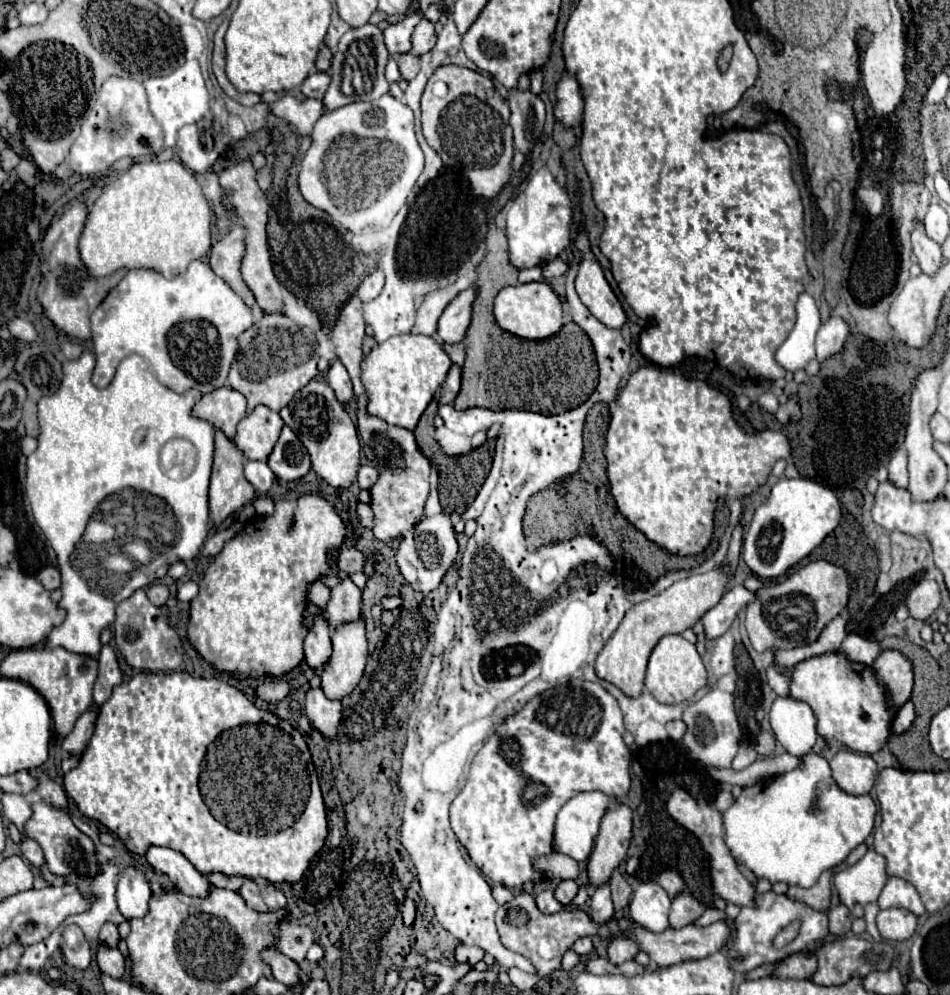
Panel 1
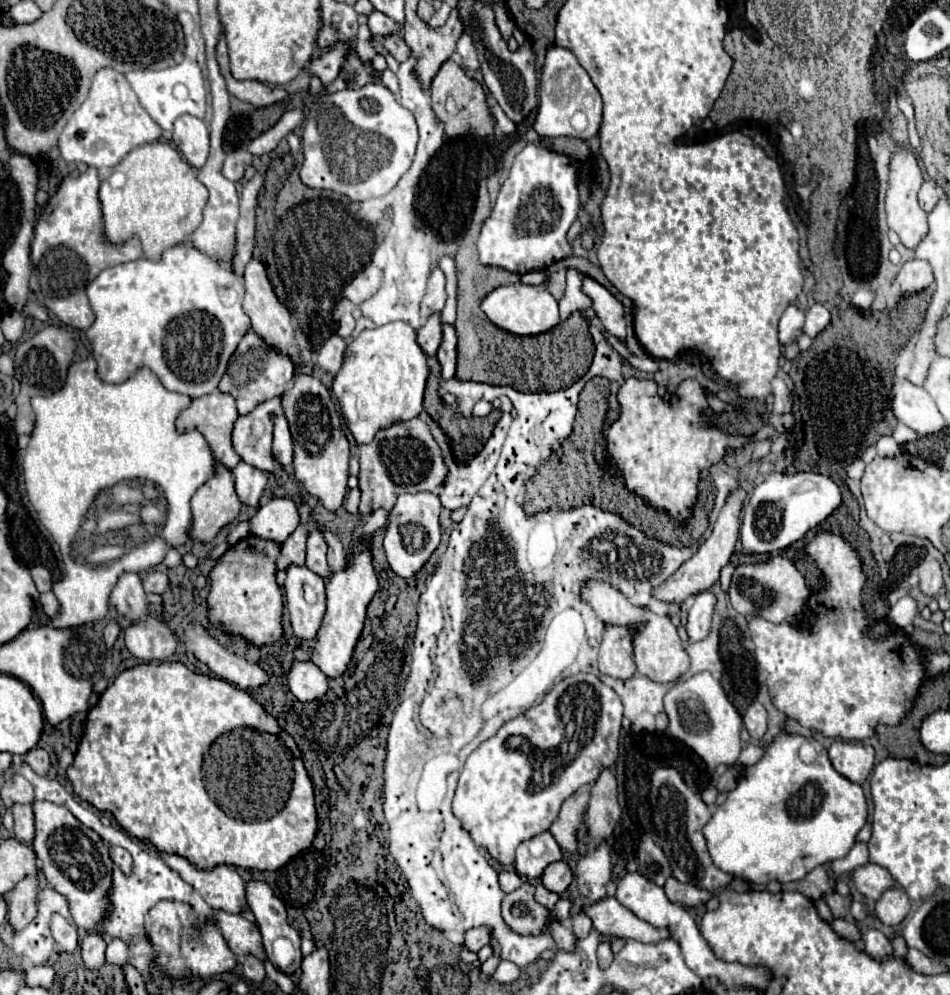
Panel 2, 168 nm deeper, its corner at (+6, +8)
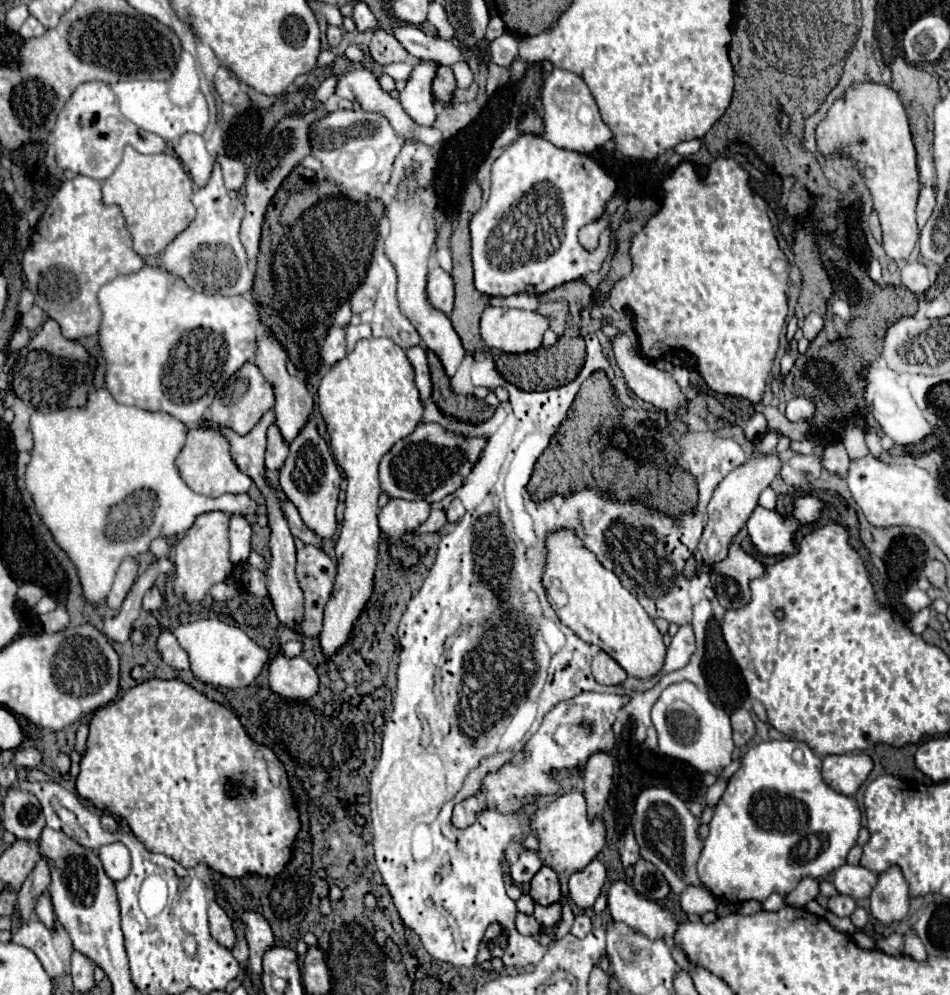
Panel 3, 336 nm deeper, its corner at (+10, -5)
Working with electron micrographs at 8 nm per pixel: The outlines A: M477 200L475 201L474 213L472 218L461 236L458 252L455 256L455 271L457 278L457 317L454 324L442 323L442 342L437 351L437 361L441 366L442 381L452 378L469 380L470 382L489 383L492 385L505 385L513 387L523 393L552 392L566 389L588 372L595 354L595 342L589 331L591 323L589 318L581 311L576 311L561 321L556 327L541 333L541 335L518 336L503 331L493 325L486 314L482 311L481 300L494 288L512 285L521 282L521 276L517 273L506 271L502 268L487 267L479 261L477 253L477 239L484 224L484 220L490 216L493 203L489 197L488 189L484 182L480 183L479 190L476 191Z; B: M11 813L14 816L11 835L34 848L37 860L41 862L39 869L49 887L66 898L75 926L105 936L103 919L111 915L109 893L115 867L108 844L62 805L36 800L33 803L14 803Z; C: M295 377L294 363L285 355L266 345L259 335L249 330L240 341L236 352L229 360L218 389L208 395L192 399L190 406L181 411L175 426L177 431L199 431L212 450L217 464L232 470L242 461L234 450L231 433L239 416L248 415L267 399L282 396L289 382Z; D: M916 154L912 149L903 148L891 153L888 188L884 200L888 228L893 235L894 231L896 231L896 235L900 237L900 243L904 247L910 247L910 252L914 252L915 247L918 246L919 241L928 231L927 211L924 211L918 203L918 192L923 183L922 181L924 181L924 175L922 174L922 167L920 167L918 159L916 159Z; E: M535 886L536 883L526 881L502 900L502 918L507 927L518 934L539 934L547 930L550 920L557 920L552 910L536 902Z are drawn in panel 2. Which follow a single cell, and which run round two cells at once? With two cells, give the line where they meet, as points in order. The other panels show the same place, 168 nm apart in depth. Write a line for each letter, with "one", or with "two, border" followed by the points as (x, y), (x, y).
A: two, border (453, 324), (456, 333), (455, 377)
B: two, border (33, 803), (34, 839), (31, 845)
C: two, border (217, 390), (227, 393), (233, 399), (239, 415)
D: one
E: one

